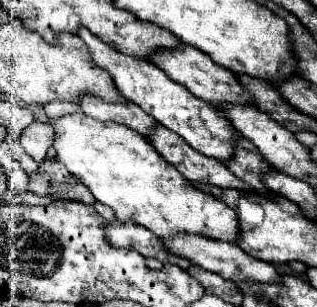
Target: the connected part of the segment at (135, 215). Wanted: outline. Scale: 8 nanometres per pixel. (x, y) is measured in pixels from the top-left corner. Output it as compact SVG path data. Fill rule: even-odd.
M73 114L65 116L57 122L51 122L51 126L57 130L53 148L57 150L57 160L67 166L71 174L75 174L97 198L97 202L107 204L113 208L119 222L137 222L139 226L145 226L151 230L157 238L173 238L175 234L197 234L213 240L223 242L237 242L237 214L225 202L217 200L213 194L205 194L203 190L197 190L193 184L187 182L185 176L181 176L161 154L155 152L155 148L135 130L129 130L127 126L119 126L117 122L99 122L85 114Z

